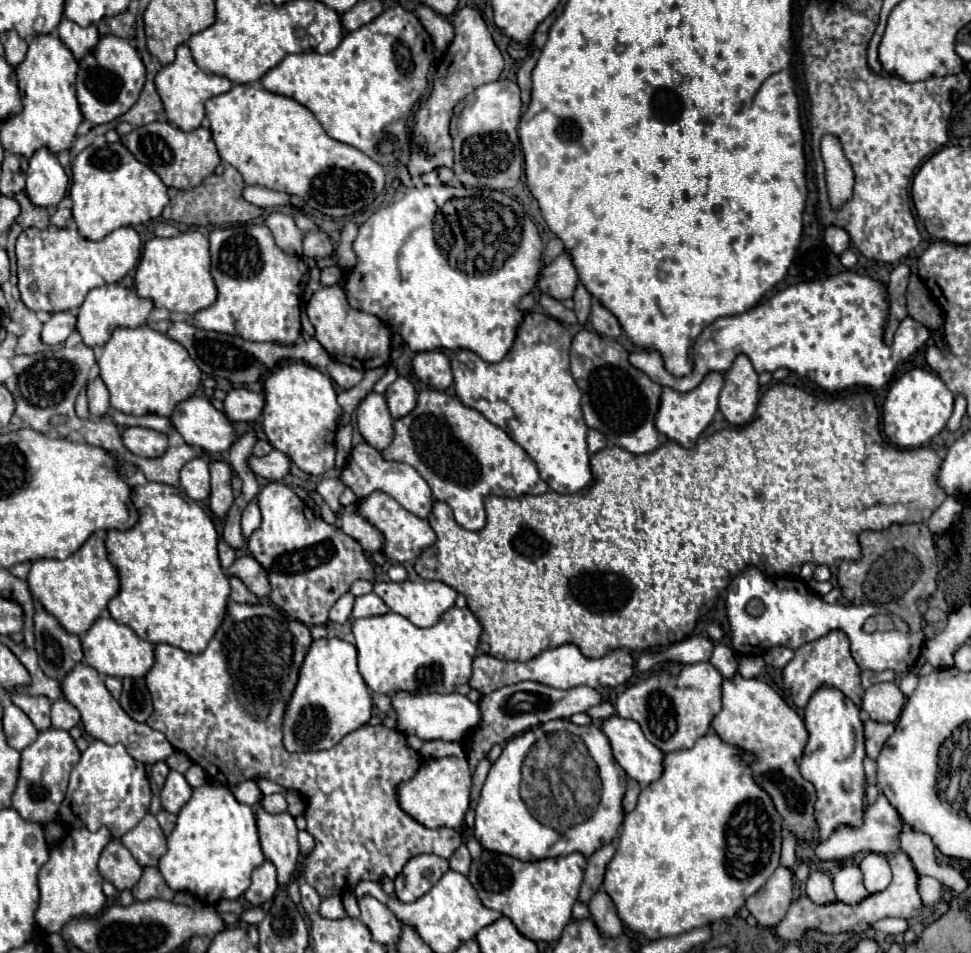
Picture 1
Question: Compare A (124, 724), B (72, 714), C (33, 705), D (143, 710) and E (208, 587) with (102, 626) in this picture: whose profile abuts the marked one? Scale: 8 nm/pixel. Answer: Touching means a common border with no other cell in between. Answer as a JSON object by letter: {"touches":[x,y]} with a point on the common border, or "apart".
{"A":{"touches":[93,668]},"B":"apart","C":"apart","D":{"touches":[132,678]},"E":{"touches":[131,629]}}

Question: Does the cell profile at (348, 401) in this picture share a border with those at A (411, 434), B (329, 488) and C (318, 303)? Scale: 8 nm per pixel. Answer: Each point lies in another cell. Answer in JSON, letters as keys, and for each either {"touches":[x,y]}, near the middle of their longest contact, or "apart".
{"A":"apart","B":"apart","C":{"touches":[375,368]}}

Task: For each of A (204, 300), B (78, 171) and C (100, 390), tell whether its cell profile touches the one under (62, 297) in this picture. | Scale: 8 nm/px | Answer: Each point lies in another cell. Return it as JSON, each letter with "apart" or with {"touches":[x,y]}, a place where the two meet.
{"A":{"touches":[140,257]},"B":{"touches":[105,235]},"C":"apart"}

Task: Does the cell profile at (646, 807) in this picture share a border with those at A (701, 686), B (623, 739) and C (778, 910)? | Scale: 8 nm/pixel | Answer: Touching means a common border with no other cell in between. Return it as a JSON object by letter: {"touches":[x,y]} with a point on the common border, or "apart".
{"A":{"touches":[687,748]},"B":{"touches":[660,776]},"C":{"touches":[762,886]}}

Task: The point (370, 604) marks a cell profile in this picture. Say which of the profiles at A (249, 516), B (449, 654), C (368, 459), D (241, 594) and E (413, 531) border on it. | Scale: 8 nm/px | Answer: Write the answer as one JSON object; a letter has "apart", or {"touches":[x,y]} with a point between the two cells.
{"A":"apart","B":{"touches":[370,616]},"C":"apart","D":"apart","E":"apart"}

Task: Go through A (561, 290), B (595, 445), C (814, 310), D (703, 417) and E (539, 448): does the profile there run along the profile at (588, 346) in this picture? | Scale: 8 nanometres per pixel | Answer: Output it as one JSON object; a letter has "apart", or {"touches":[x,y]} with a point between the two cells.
{"A":"apart","B":{"touches":[601,432]},"C":{"touches":[641,370]},"D":{"touches":[655,415]},"E":{"touches":[577,385]}}

